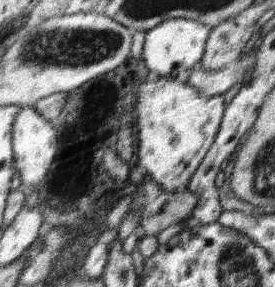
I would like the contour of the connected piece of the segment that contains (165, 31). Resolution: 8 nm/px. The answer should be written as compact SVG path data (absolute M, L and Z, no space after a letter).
M176 18L162 22L160 26L148 31L144 47L144 61L151 75L185 76L194 71L205 52L205 41L209 37L209 26L193 19Z

